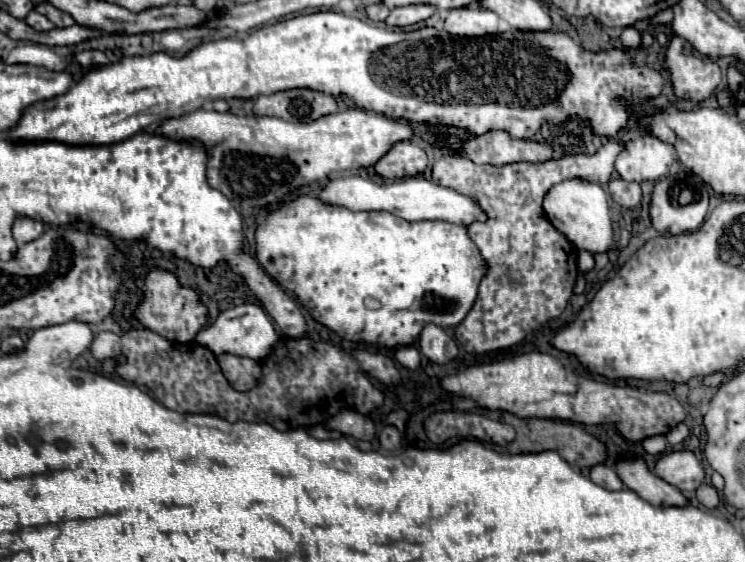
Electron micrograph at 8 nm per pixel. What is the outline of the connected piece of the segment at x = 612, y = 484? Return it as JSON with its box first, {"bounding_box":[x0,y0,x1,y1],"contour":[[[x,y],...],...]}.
{"bounding_box":[591,465,625,491],"contour":[[[595,465],[591,469],[591,481],[597,483],[599,487],[603,487],[603,489],[609,489],[609,491],[621,491],[625,487],[621,483],[619,475],[611,467],[607,467],[607,465]]]}

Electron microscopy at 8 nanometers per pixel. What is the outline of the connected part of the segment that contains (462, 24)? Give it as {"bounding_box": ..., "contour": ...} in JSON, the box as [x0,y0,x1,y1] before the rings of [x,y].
{"bounding_box":[445,5,499,37],"contour":[[[479,5],[453,9],[445,19],[445,31],[461,37],[483,37],[493,35],[499,29],[499,17]]]}

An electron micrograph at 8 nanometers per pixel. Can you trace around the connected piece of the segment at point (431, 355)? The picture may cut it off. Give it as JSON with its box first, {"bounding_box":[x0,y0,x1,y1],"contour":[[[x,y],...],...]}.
{"bounding_box":[419,323,457,363],"contour":[[[429,323],[419,335],[419,351],[433,363],[447,363],[457,355],[457,345],[443,327]]]}

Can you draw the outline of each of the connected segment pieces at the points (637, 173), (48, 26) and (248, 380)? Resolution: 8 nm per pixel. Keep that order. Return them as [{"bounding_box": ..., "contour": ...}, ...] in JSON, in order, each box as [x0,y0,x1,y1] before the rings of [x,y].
[{"bounding_box":[615,135,675,181],"contour":[[[645,135],[625,143],[623,151],[615,159],[615,171],[625,181],[647,181],[663,179],[669,175],[675,153],[667,143]]]},{"bounding_box":[25,11,55,31],"contour":[[[31,11],[31,13],[25,17],[25,23],[27,23],[29,27],[33,27],[35,31],[51,31],[51,29],[55,27],[45,15],[41,15],[41,13],[37,13],[37,11]]]},{"bounding_box":[219,355,261,391],"contour":[[[219,355],[219,367],[235,391],[251,391],[261,379],[261,363],[237,355]]]}]

